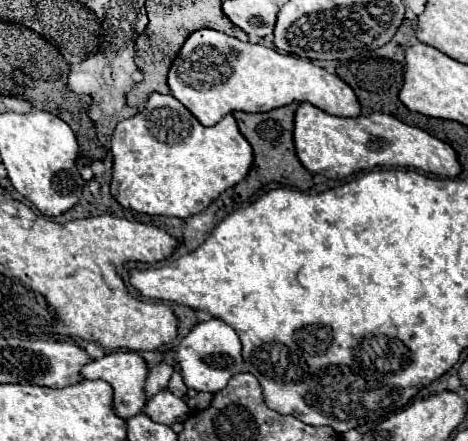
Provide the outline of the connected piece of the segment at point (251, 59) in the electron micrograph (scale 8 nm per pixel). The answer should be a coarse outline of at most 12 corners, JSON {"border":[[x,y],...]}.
{"border":[[196,30],[168,74],[200,120],[310,102],[360,114],[312,60]]}

